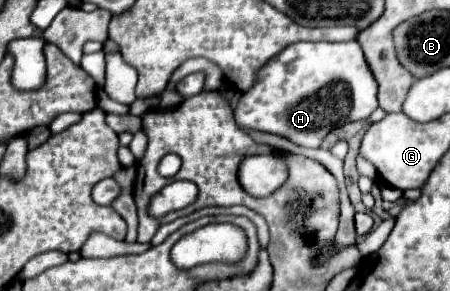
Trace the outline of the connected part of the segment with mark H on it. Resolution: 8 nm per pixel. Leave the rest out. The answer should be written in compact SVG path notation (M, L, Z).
M356 39L344 43L328 43L328 41L292 43L284 51L280 51L280 55L272 57L266 65L260 67L254 85L238 99L238 105L234 109L234 119L236 125L242 129L274 133L302 147L320 147L322 139L332 129L350 121L368 119L372 111L378 107L376 93L378 93L378 83Z

